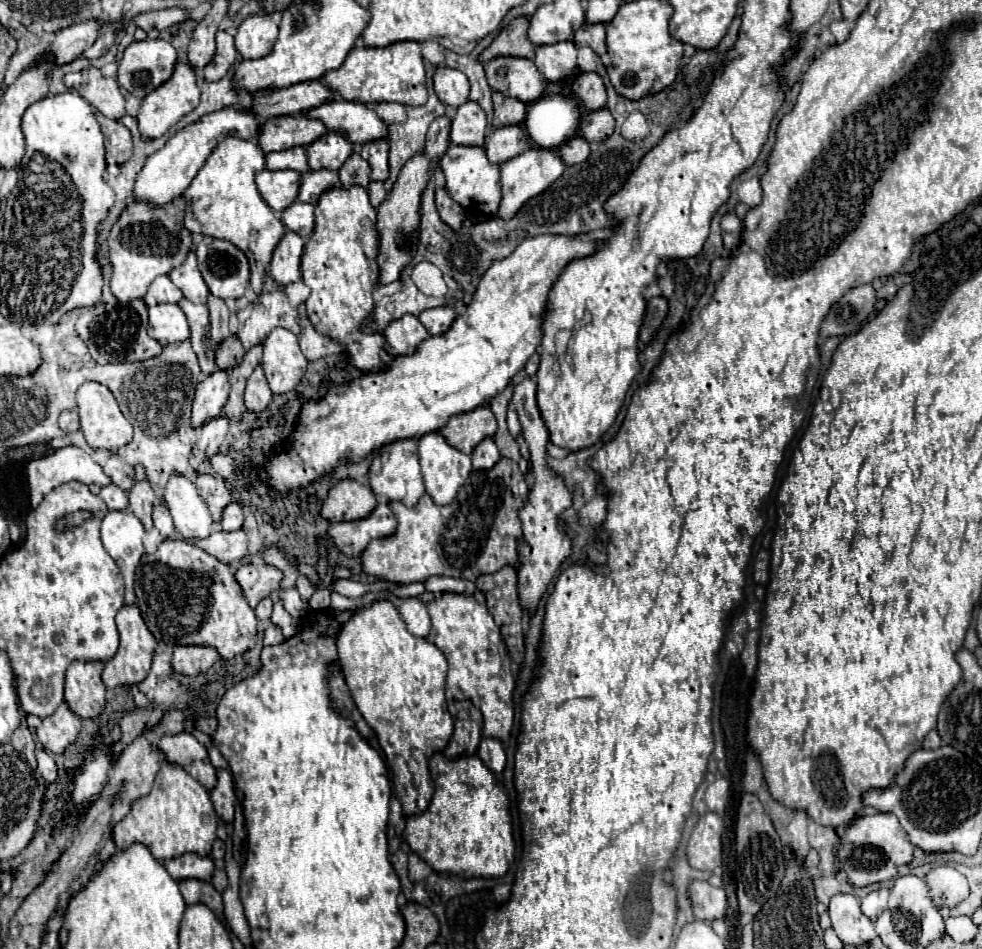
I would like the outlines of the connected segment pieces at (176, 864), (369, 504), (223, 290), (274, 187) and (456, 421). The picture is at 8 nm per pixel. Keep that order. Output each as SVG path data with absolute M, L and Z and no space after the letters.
M183 854L173 860L167 860L165 868L167 868L169 876L177 882L187 880L187 878L197 878L197 880L209 882L211 874L213 874L213 860L199 858L197 854Z
M341 480L329 490L329 496L321 508L321 516L327 522L353 522L367 518L375 504L377 500L369 486L361 486L355 480Z
M203 236L195 248L199 272L217 298L241 298L249 282L249 264L245 254L231 242Z
M261 170L255 174L259 194L273 212L283 212L295 198L299 186L299 172L295 170Z
M477 406L471 412L451 416L447 426L443 426L439 434L447 440L449 446L457 448L463 454L471 454L473 448L483 438L493 436L495 430L497 430L497 422L493 412L487 406Z

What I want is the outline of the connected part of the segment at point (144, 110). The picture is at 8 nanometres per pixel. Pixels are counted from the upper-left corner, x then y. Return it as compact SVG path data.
M179 62L175 66L171 78L143 98L143 106L137 114L137 122L139 122L139 130L141 130L143 138L163 136L171 126L175 126L197 104L199 104L199 88L195 82L195 68L189 62Z

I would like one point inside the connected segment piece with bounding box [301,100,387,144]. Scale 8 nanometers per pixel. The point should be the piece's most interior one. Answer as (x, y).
(352, 119)

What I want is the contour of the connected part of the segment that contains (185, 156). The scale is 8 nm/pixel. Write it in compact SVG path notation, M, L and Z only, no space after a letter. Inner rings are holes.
M229 106L229 108L203 116L199 122L193 122L187 128L179 130L175 136L171 136L157 154L147 158L143 170L139 172L139 176L135 180L135 188L133 188L135 200L145 202L151 208L161 208L161 206L173 202L175 198L183 196L183 192L189 188L191 180L197 176L199 168L205 164L207 156L213 152L213 148L225 136L253 140L255 134L257 134L257 116L251 112Z

